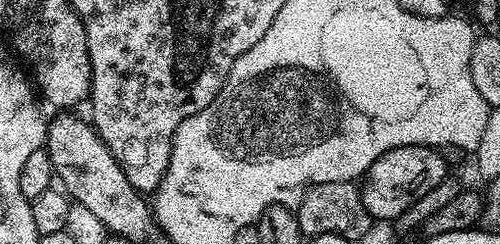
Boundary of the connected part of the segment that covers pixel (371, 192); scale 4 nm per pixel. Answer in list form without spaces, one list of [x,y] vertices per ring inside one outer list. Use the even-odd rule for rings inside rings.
[[[401,146],[400,148],[392,148],[388,152],[384,152],[384,156],[376,159],[361,179],[362,203],[364,208],[368,208],[371,219],[390,218],[390,220],[397,220],[401,214],[408,212],[408,208],[412,208],[412,204],[416,204],[416,200],[420,200],[420,196],[432,192],[432,188],[436,188],[436,184],[440,184],[447,177],[447,164],[435,147]]]

